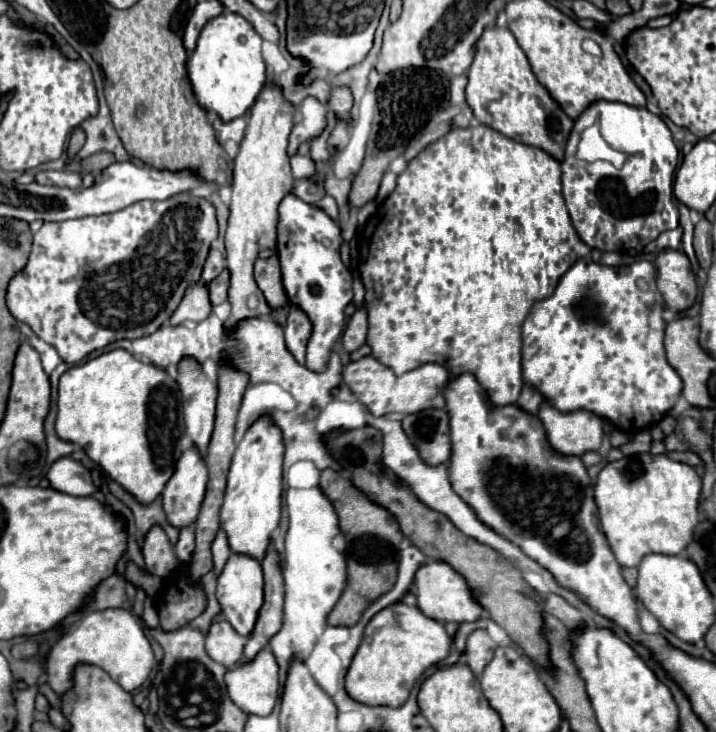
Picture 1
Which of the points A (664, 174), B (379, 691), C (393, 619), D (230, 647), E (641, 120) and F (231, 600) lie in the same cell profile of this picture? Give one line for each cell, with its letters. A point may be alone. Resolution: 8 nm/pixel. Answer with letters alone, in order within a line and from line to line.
A E
B C
D
F

